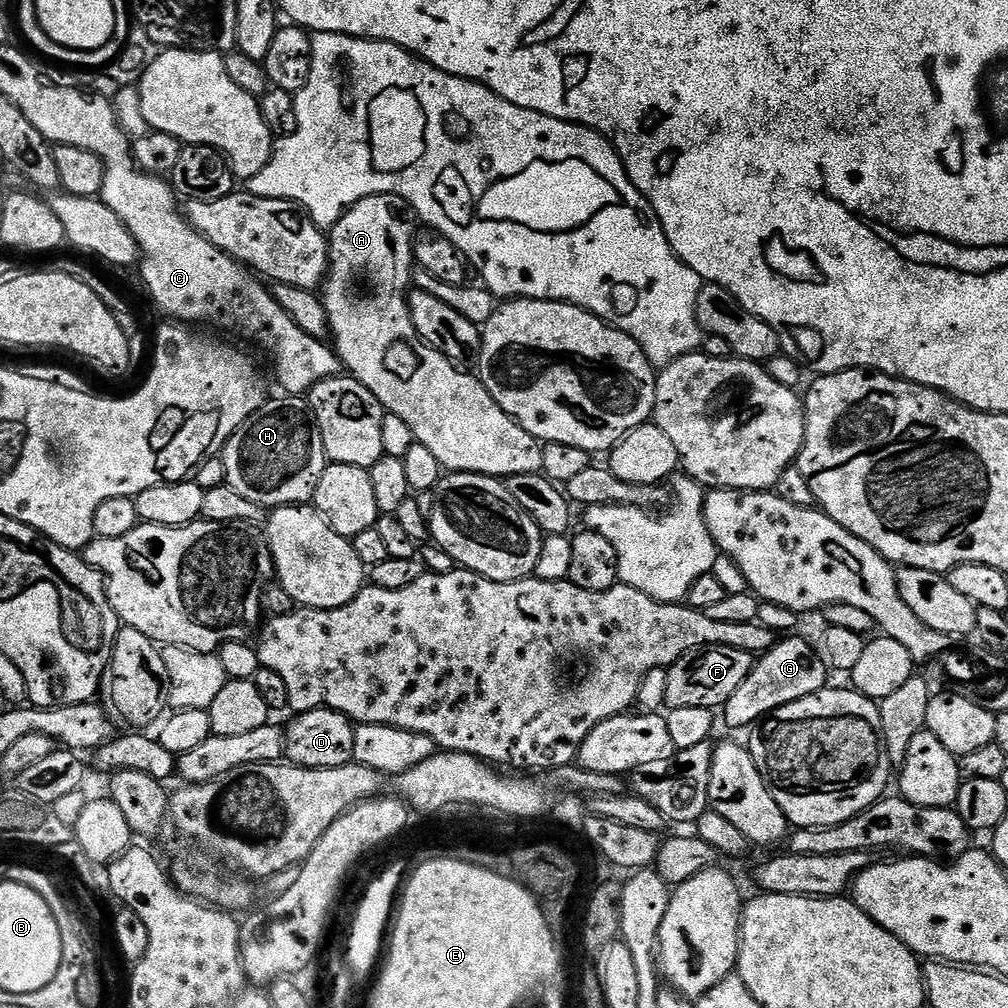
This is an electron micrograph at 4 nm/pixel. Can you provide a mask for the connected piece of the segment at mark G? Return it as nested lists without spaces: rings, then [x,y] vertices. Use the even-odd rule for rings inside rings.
[[[796,638],[781,639],[770,651],[753,663],[750,674],[724,704],[722,715],[732,728],[755,725],[774,710],[820,692],[829,683],[830,673],[811,643]]]

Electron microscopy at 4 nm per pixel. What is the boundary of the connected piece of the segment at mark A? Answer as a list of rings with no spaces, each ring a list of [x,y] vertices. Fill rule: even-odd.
[[[367,196],[359,200],[354,207],[347,209],[344,217],[332,225],[330,229],[330,235],[328,236],[328,275],[324,277],[322,299],[326,306],[328,321],[332,327],[331,339],[336,340],[334,351],[340,357],[341,365],[347,369],[355,380],[360,380],[362,386],[366,386],[370,390],[370,394],[374,394],[374,398],[378,398],[378,402],[384,408],[385,413],[402,418],[402,422],[406,422],[406,426],[410,426],[410,430],[416,435],[416,443],[426,446],[426,449],[434,454],[434,457],[440,463],[441,469],[447,470],[449,473],[476,472],[480,476],[494,476],[497,478],[539,473],[542,469],[541,441],[535,440],[529,432],[522,430],[522,426],[518,426],[516,420],[510,419],[502,410],[502,406],[498,406],[498,402],[494,402],[494,398],[490,398],[490,394],[475,375],[457,368],[442,354],[438,354],[438,350],[428,347],[424,343],[424,339],[417,334],[416,327],[412,324],[412,311],[408,308],[408,294],[413,287],[412,242],[414,231],[412,232],[410,225],[403,224],[396,217],[400,212],[399,207],[401,208],[401,205],[391,196]]]

